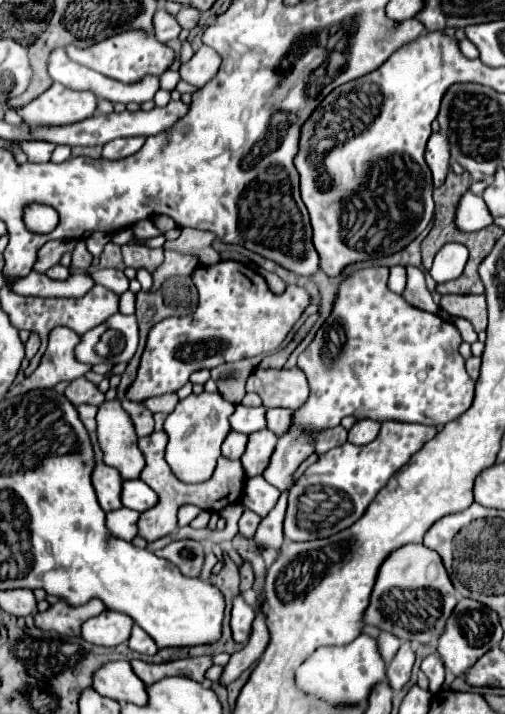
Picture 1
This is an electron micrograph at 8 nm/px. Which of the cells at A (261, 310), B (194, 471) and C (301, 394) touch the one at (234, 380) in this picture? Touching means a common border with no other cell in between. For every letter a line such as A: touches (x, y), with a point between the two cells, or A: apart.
A: touches (236, 361)
B: touches (225, 398)
C: touches (248, 379)

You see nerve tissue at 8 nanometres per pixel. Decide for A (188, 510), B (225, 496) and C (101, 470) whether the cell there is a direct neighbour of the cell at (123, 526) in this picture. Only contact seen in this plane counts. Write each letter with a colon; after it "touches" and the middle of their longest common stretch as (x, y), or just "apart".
A: apart
B: touches (136, 523)
C: touches (113, 510)

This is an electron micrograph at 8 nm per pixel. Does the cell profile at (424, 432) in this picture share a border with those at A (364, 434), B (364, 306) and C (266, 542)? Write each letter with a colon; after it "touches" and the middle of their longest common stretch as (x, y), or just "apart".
A: touches (366, 443)
B: touches (410, 422)
C: touches (284, 517)

